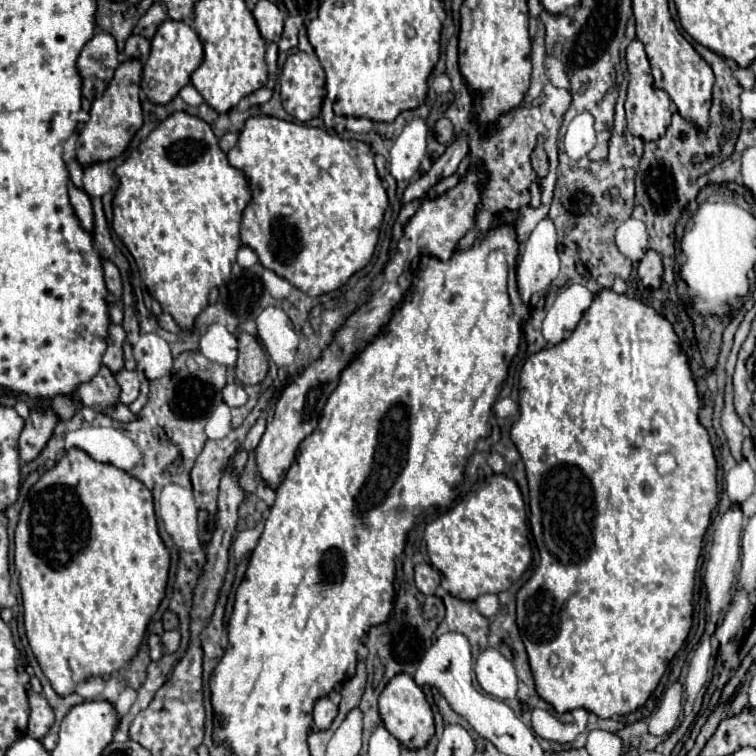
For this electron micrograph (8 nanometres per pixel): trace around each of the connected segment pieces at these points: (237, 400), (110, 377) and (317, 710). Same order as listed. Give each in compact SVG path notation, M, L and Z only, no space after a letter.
M236 382L224 386L222 398L224 398L224 402L226 402L230 408L232 408L232 406L242 406L242 404L246 404L246 400L248 400L242 384L236 384Z
M102 366L100 372L92 380L88 380L76 388L76 394L82 400L82 404L86 404L90 408L98 408L98 410L106 410L112 404L116 404L118 392L120 390L114 380L114 374L106 366Z
M320 698L312 712L314 724L318 726L318 730L328 730L330 724L334 722L336 714L338 714L338 706L334 706L334 702L330 698Z

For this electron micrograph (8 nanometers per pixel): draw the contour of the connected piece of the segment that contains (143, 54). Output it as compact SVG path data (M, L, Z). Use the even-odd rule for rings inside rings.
M132 34L128 40L126 40L126 48L124 48L126 56L130 58L140 58L142 62L148 58L148 52L150 52L150 42L144 38L144 36L138 36L138 34Z

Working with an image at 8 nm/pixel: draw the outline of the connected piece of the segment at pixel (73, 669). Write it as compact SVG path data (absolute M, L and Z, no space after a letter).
M70 448L54 464L54 468L46 470L40 476L40 480L28 492L28 500L24 502L24 508L20 512L20 520L18 520L16 536L14 536L14 566L16 566L16 572L20 574L20 590L22 590L22 602L24 602L24 626L26 626L26 636L28 636L30 648L32 648L42 672L50 680L52 688L60 696L66 696L66 694L74 692L78 682L82 682L90 676L108 676L108 674L120 670L126 662L130 662L136 656L138 646L144 638L146 626L148 626L152 614L158 610L160 600L164 598L168 568L170 568L170 550L158 534L152 492L148 492L148 488L144 488L144 484L140 484L140 480L136 480L132 474L128 474L112 464L96 462L86 452L80 452L80 448Z

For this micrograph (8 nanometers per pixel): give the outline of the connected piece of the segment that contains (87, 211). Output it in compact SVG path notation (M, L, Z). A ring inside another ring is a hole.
M70 186L68 194L70 194L70 204L74 208L74 214L80 220L80 226L88 234L94 234L94 210L92 210L90 196L82 188L76 188L76 186Z

